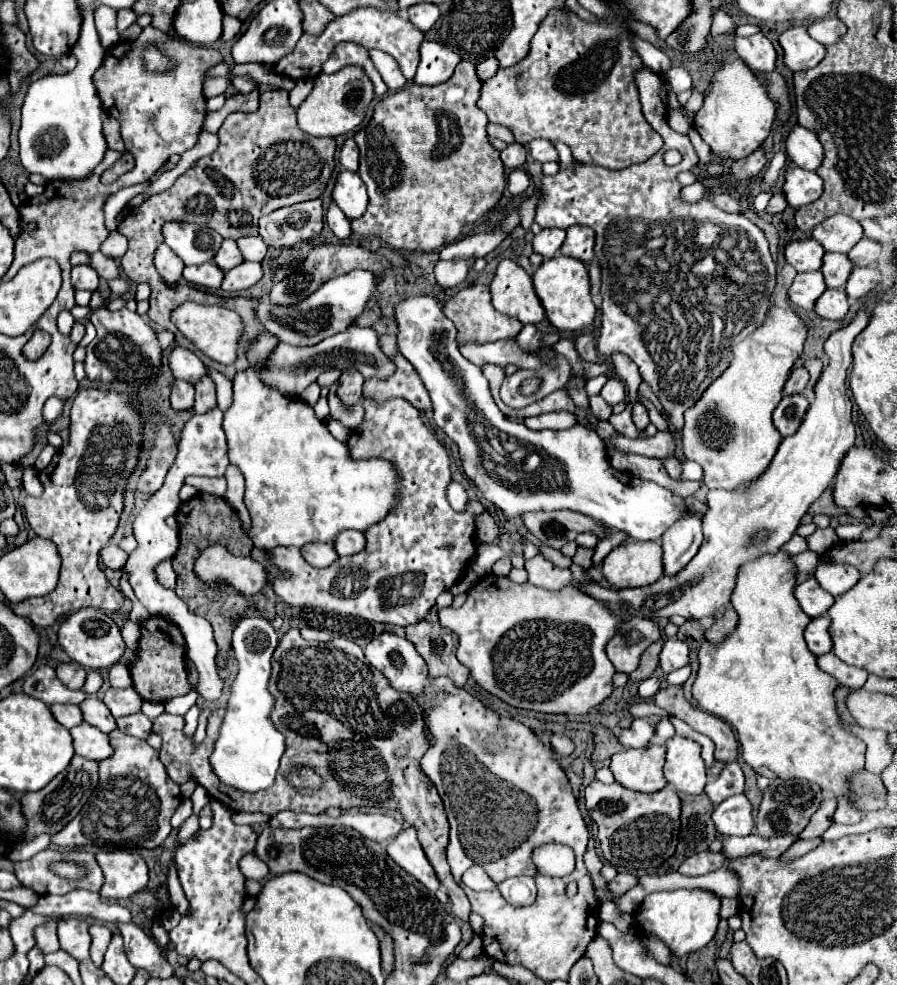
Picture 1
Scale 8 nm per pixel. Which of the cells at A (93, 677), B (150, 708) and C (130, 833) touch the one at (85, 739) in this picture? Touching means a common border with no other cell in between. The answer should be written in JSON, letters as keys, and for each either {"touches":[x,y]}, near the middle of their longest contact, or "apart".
{"A":"apart","B":"apart","C":{"touches":[111,746]}}

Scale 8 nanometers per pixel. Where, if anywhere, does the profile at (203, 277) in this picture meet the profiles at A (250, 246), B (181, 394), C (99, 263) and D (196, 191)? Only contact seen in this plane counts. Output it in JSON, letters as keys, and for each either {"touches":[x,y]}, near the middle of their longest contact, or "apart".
{"A":"apart","B":"apart","C":"apart","D":{"touches":[198,286]}}

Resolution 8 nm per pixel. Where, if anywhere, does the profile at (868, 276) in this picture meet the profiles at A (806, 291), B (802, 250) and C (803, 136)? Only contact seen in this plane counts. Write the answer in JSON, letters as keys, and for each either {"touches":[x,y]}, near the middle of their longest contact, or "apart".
{"A":"apart","B":"apart","C":"apart"}

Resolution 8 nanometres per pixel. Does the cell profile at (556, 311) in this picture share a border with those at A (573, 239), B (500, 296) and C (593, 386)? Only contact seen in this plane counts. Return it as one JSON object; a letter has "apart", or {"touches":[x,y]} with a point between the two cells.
{"A":{"touches":[574,258]},"B":{"touches":[538,297]},"C":"apart"}

